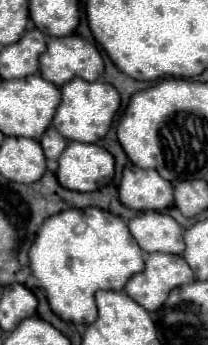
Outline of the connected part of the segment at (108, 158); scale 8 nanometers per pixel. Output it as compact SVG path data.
M68 142L58 164L58 182L68 190L94 192L114 178L114 156L98 144Z

